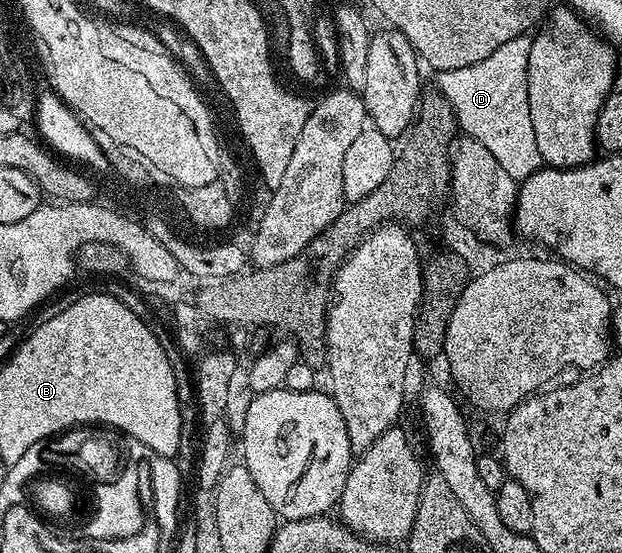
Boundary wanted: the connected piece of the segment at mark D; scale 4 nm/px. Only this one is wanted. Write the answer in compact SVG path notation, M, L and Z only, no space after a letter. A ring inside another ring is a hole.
M530 35L509 38L509 42L497 46L489 58L473 62L473 66L439 72L437 76L437 90L449 102L456 125L464 128L462 131L466 135L481 142L481 146L485 146L485 150L497 158L505 174L517 182L530 178L543 164L533 138L533 122L529 122L527 70L530 45Z

